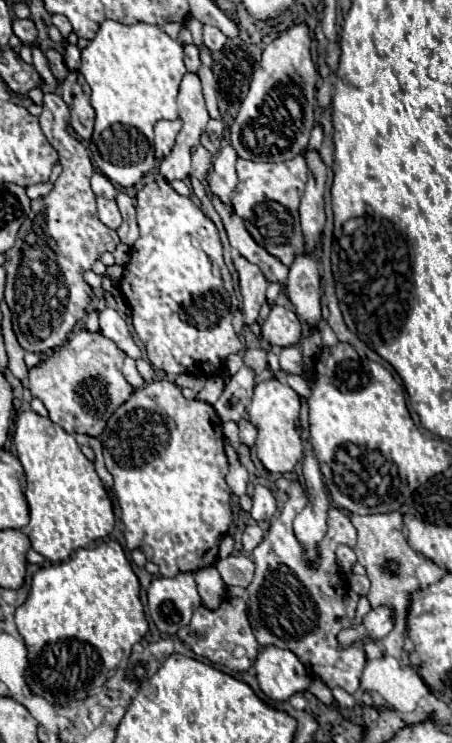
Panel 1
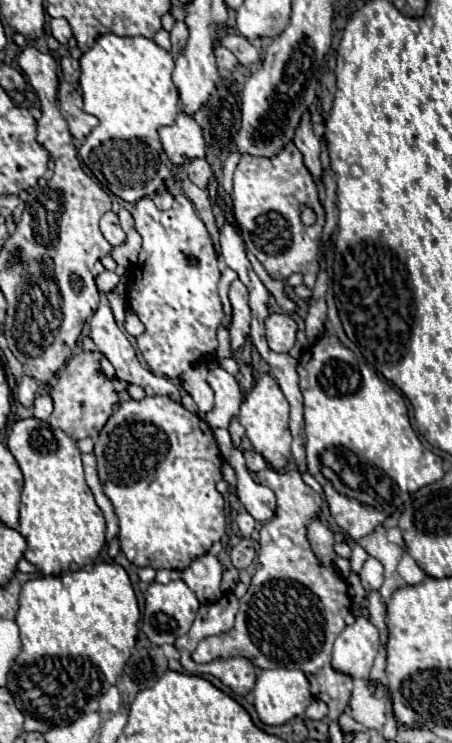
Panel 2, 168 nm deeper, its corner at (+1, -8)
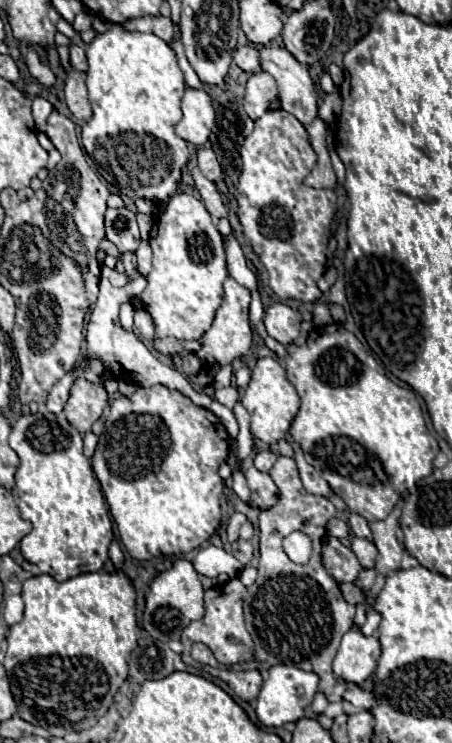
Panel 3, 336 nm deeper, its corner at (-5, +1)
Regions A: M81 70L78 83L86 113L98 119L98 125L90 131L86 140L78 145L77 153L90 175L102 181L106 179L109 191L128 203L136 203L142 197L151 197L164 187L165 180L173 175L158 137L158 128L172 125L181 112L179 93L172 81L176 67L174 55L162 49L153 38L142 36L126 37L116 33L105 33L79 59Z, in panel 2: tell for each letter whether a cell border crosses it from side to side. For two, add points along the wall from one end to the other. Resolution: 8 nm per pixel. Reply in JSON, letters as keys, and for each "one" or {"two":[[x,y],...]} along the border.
{"A":"one"}

